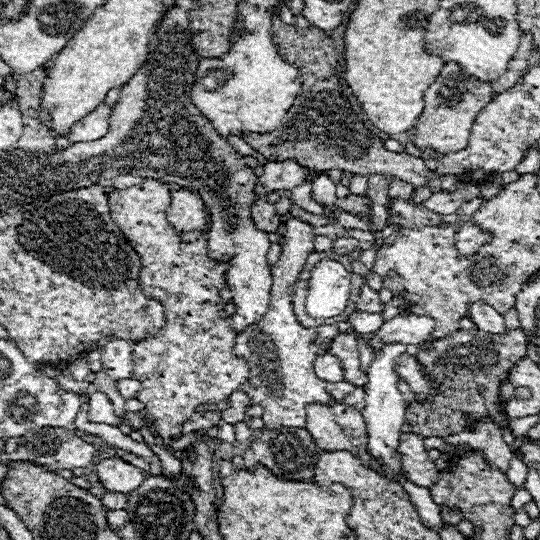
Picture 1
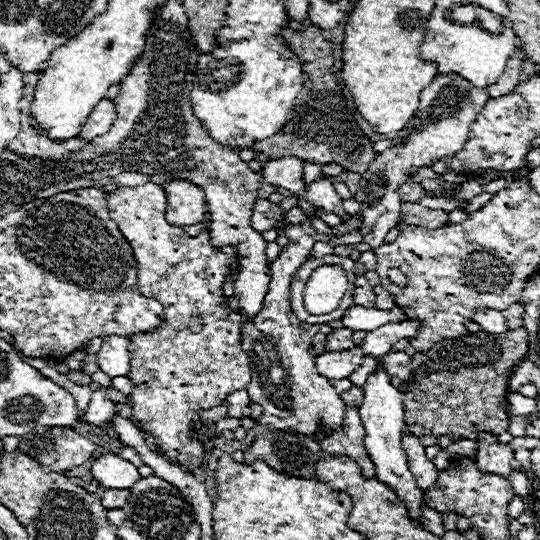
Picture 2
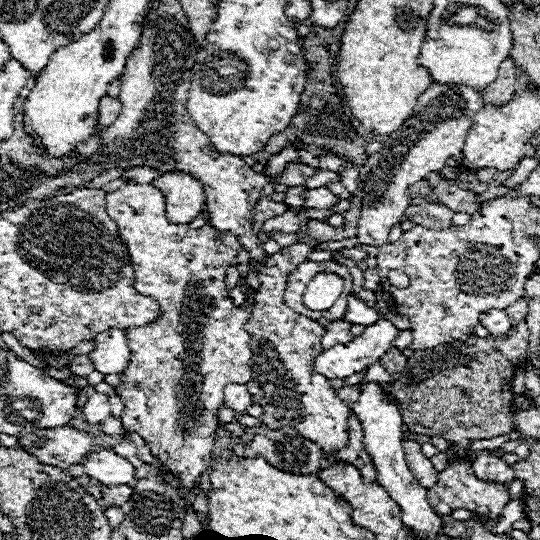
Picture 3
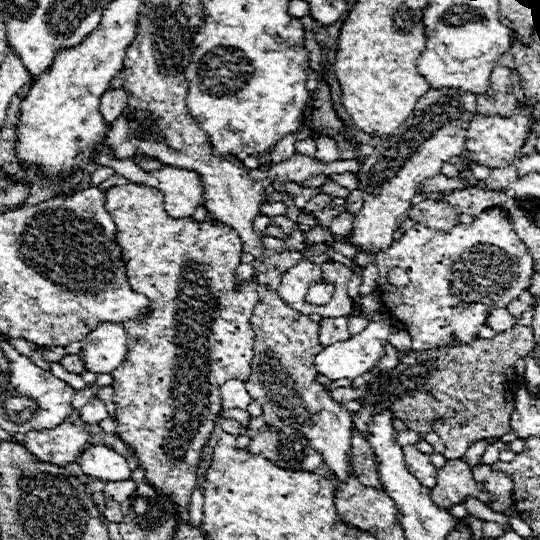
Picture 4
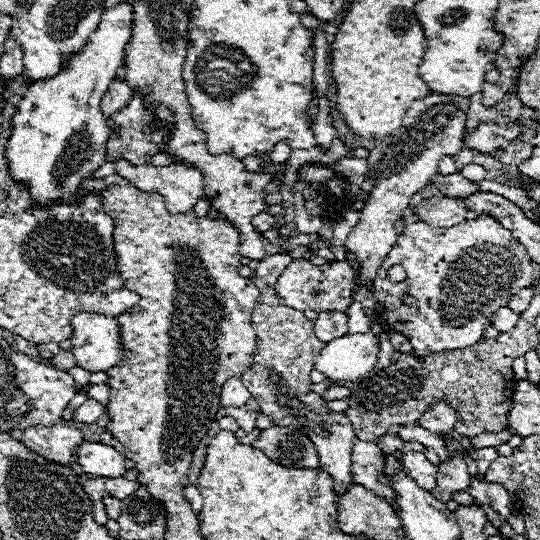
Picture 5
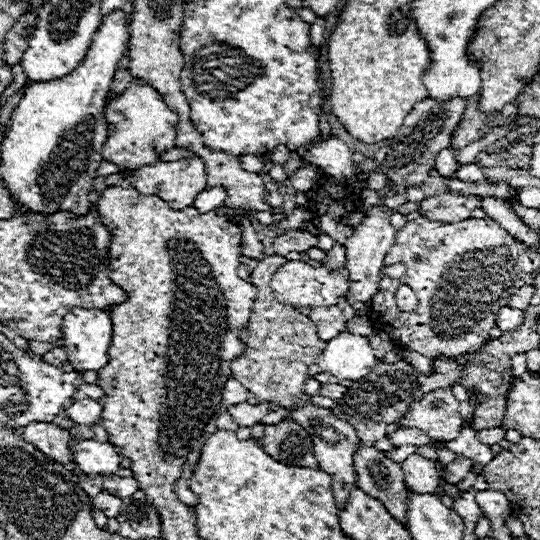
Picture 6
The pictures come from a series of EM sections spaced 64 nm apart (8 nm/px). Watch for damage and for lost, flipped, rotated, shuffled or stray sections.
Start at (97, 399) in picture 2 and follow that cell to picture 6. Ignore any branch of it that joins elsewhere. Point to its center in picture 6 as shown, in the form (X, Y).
(86, 412)

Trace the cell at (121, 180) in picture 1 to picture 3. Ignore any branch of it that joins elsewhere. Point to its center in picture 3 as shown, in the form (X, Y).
(137, 176)

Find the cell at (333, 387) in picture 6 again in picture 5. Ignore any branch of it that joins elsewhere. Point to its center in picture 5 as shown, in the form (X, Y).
(341, 393)

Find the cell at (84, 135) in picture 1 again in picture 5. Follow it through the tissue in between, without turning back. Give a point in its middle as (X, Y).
(117, 98)

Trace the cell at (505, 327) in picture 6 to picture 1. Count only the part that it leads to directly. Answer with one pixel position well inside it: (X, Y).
(486, 318)

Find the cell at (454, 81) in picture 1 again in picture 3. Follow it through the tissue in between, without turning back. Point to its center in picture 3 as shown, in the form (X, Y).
(438, 131)

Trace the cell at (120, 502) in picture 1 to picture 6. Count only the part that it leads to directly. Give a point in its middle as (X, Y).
(120, 487)

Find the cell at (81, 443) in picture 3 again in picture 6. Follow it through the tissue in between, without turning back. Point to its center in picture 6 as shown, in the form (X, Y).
(56, 442)

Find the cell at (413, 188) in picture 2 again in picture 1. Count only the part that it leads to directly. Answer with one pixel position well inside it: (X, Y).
(398, 189)

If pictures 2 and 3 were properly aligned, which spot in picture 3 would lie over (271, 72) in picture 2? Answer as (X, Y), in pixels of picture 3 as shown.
(271, 72)

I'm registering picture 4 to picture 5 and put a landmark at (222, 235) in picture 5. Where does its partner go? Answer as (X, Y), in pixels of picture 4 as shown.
(222, 235)

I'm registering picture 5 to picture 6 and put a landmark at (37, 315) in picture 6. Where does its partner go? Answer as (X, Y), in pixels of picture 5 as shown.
(37, 315)

